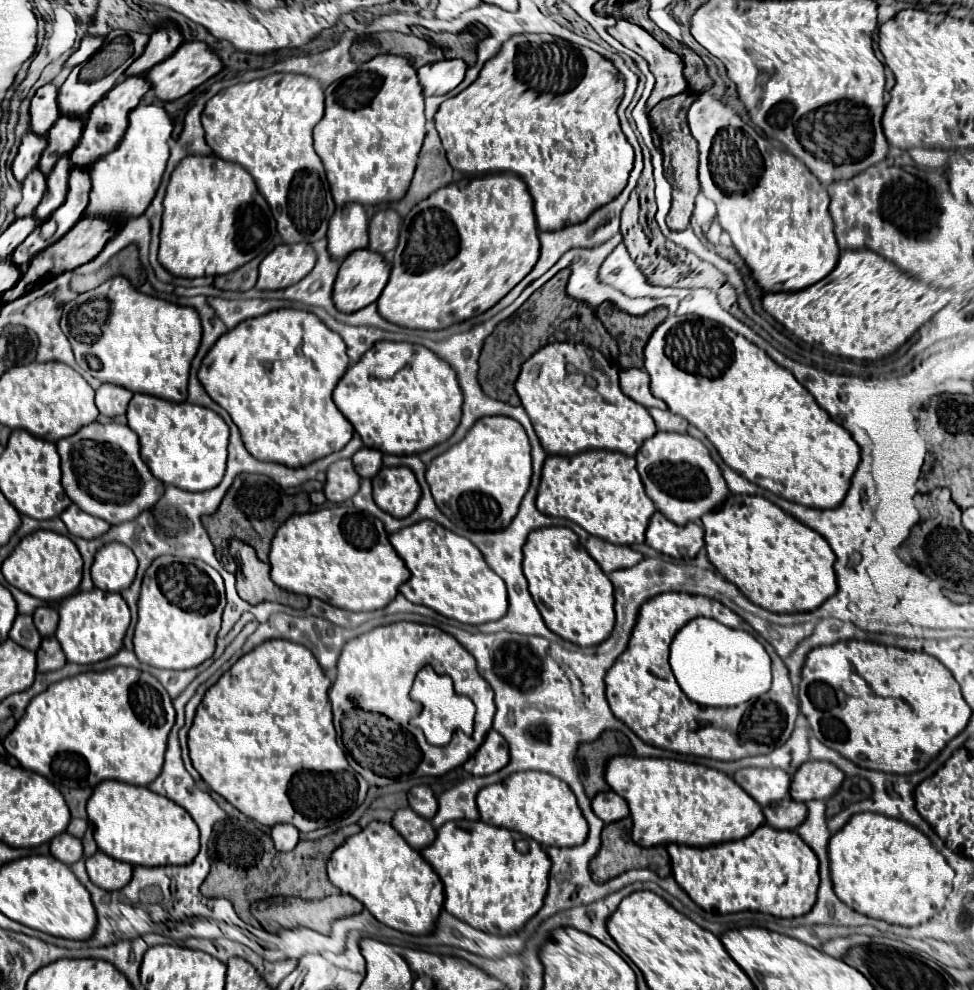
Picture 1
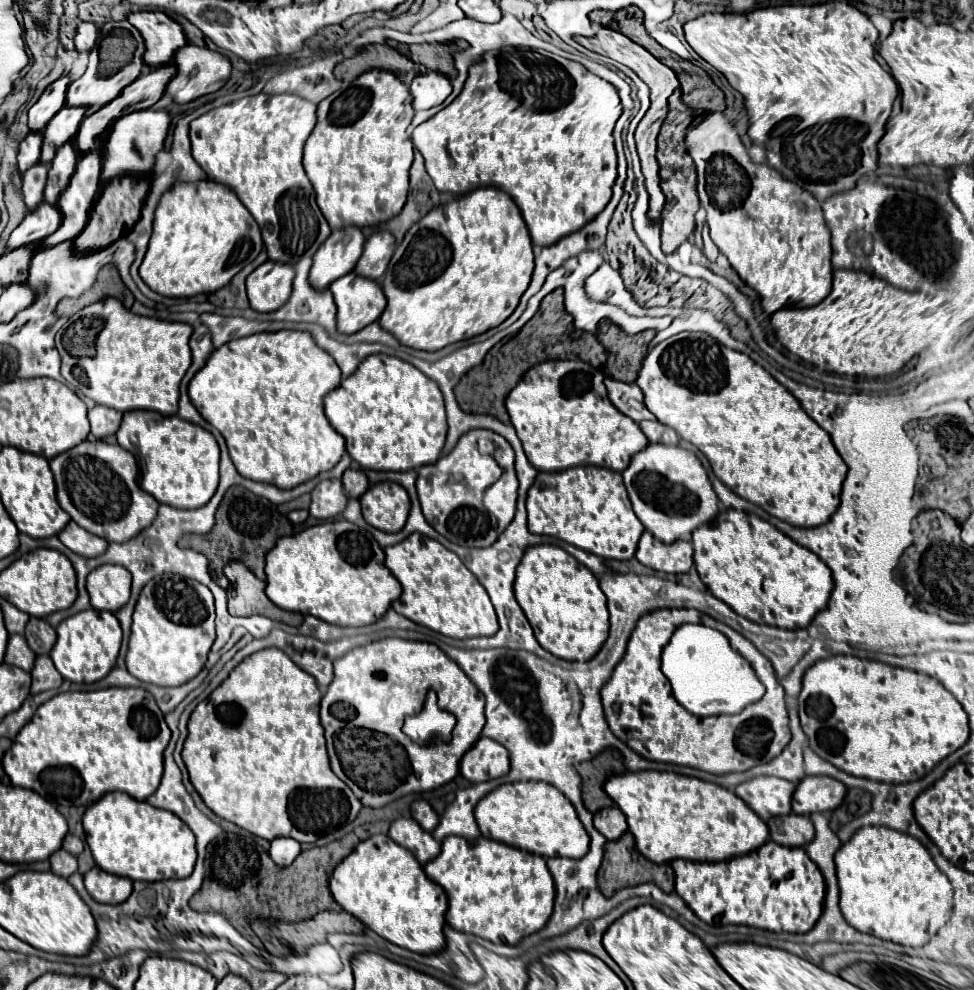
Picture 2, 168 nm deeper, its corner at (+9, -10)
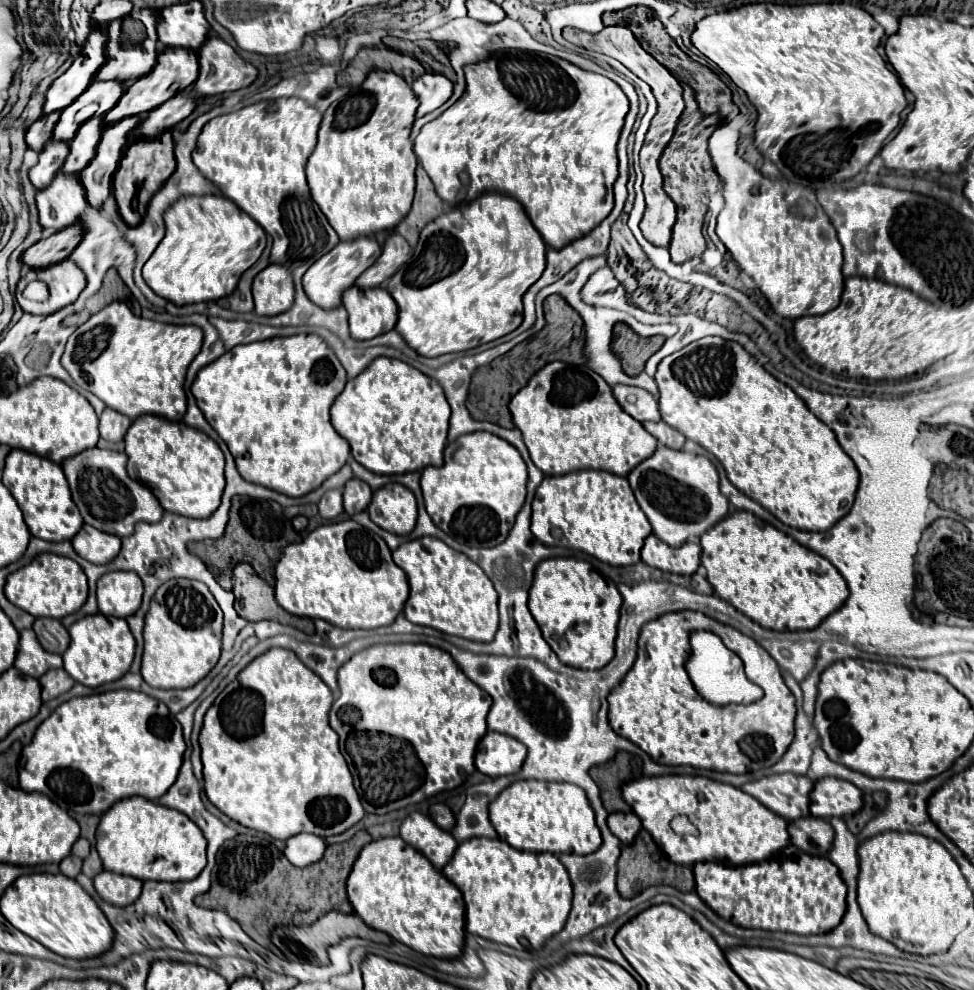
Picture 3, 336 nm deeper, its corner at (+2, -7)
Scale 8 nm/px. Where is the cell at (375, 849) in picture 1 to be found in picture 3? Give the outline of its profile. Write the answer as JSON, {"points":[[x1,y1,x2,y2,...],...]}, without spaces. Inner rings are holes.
{"points":[[387,837,379,841,371,841,363,851,359,853,353,871,347,879,347,895,353,905,353,911,371,927,377,931,387,933,395,941,415,949,417,953,439,957,439,959,451,959,459,957,463,953,463,937,465,937,465,905,463,895,459,889,443,877,441,871,437,871,423,853,407,845,401,837]]}

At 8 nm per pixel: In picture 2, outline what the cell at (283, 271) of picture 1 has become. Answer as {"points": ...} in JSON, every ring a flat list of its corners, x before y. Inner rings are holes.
{"points":[[266,260,248,278,248,300,258,312,272,312,280,308,292,292,292,264]]}

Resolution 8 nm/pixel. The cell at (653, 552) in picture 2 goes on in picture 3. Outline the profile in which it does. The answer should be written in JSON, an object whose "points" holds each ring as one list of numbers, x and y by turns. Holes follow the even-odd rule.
{"points":[[649,535,645,539,645,547,641,549,641,561,667,573,693,575,701,565,701,545,685,543,683,547,675,549,655,535]]}

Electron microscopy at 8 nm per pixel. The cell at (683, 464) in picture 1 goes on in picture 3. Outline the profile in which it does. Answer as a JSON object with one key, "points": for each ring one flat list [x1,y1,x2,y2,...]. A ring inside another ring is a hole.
{"points":[[663,445,639,463,627,477,641,511,647,515,653,533,671,547,699,537,729,513,729,501,719,491,719,475,715,465,701,455,667,449]]}

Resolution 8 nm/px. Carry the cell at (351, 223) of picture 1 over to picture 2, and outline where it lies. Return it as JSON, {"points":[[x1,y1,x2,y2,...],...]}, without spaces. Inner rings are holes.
{"points":[[356,226,332,230,328,240,316,250,310,268,310,284,316,290,328,288,334,280,354,270,364,248,364,234]]}

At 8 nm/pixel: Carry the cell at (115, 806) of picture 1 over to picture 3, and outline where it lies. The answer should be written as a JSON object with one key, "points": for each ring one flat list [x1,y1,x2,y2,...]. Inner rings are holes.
{"points":[[143,797,115,803,103,813,97,827,97,851,107,871,129,875,141,881,189,881,205,867,207,841,191,819,175,809]]}

